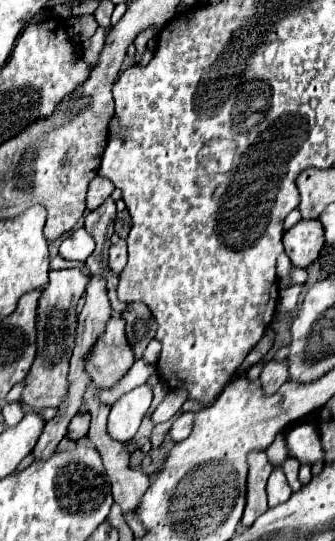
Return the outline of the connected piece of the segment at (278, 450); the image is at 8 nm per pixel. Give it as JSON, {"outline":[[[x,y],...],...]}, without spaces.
{"outline":[[[279,434],[277,440],[273,440],[273,444],[271,444],[265,452],[267,452],[269,462],[273,462],[273,464],[281,464],[281,462],[285,462],[285,460],[289,458],[289,454],[285,452],[285,436]]]}

